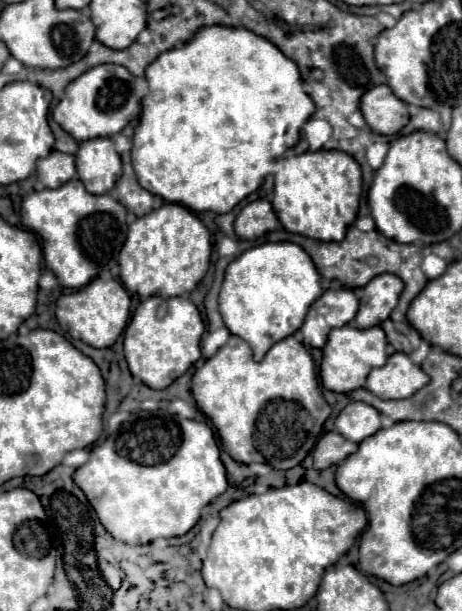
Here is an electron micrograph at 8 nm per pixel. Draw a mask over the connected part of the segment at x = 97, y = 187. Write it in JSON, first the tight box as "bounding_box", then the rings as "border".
{"bounding_box":[76,137,122,195],"border":[[[108,137],[82,141],[80,149],[76,153],[76,171],[78,171],[80,181],[86,185],[88,193],[94,193],[94,195],[108,193],[114,187],[114,183],[118,181],[118,177],[122,175],[122,161],[114,149],[114,141]]]}

